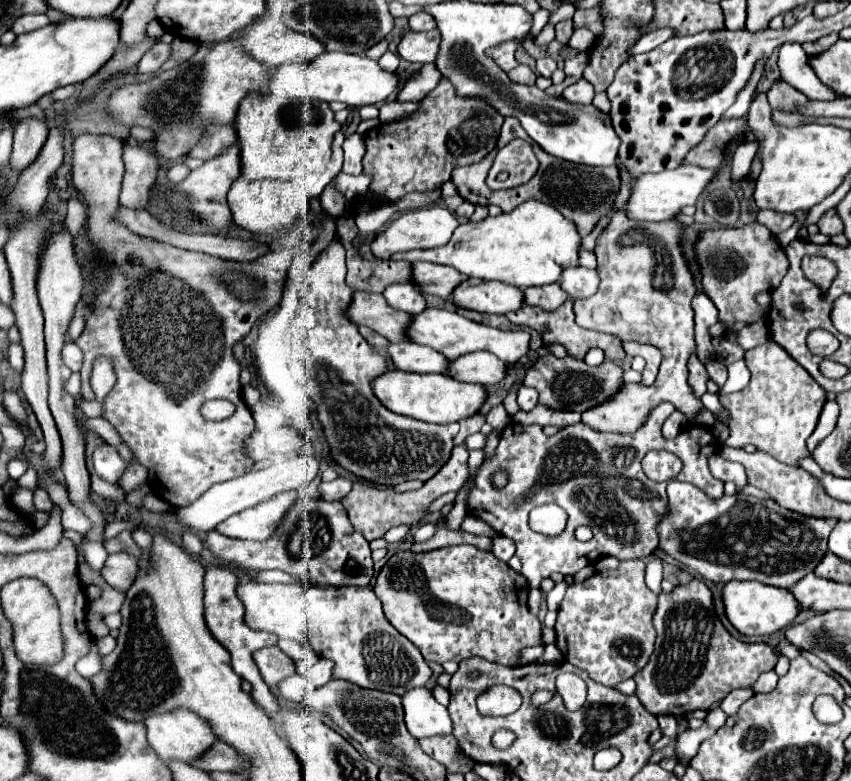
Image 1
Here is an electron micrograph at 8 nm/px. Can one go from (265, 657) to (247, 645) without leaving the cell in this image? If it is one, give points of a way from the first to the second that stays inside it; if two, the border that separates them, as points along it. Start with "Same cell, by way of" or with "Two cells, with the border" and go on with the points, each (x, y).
Two cells, with the border (270, 688), (261, 677), (261, 672), (257, 669), (253, 655), (260, 648), (276, 644)

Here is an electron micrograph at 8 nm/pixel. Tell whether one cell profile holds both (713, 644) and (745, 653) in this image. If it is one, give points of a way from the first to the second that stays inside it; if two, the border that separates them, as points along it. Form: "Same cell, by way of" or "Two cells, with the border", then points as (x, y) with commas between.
Same cell, by way of (736, 652)

